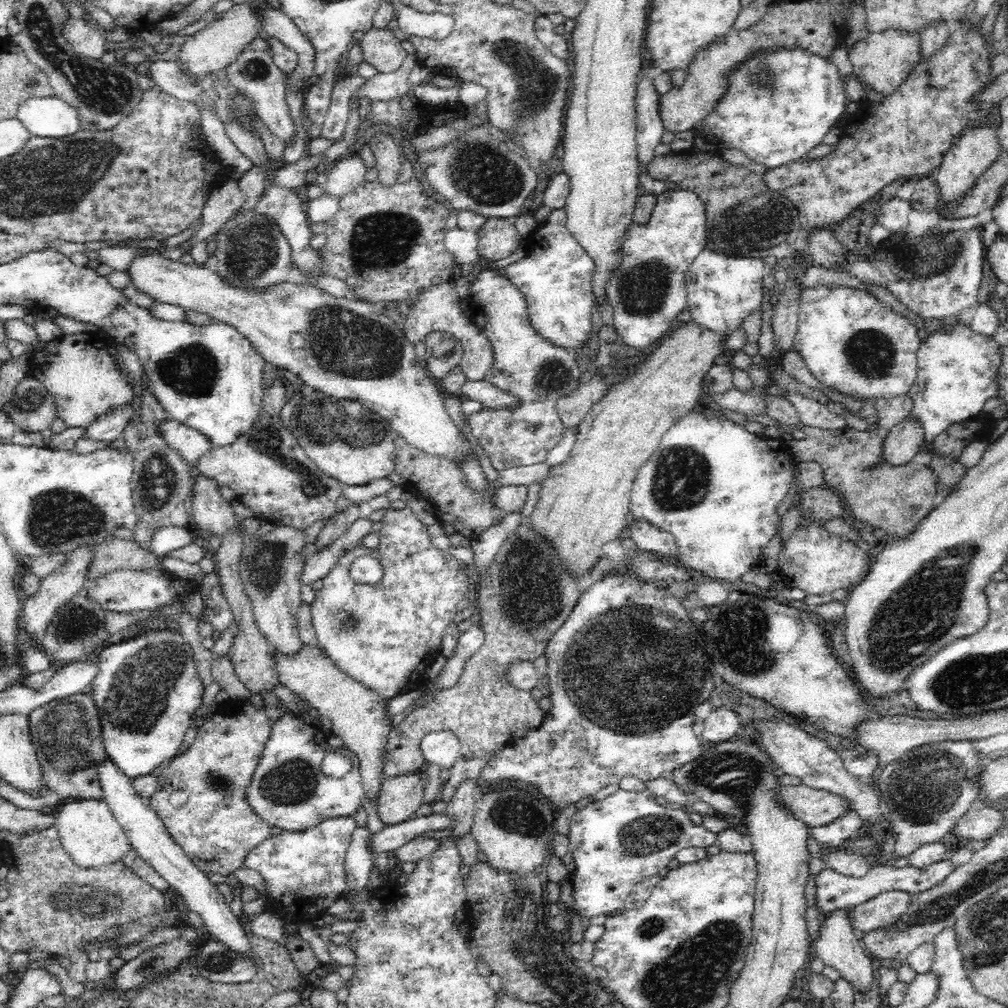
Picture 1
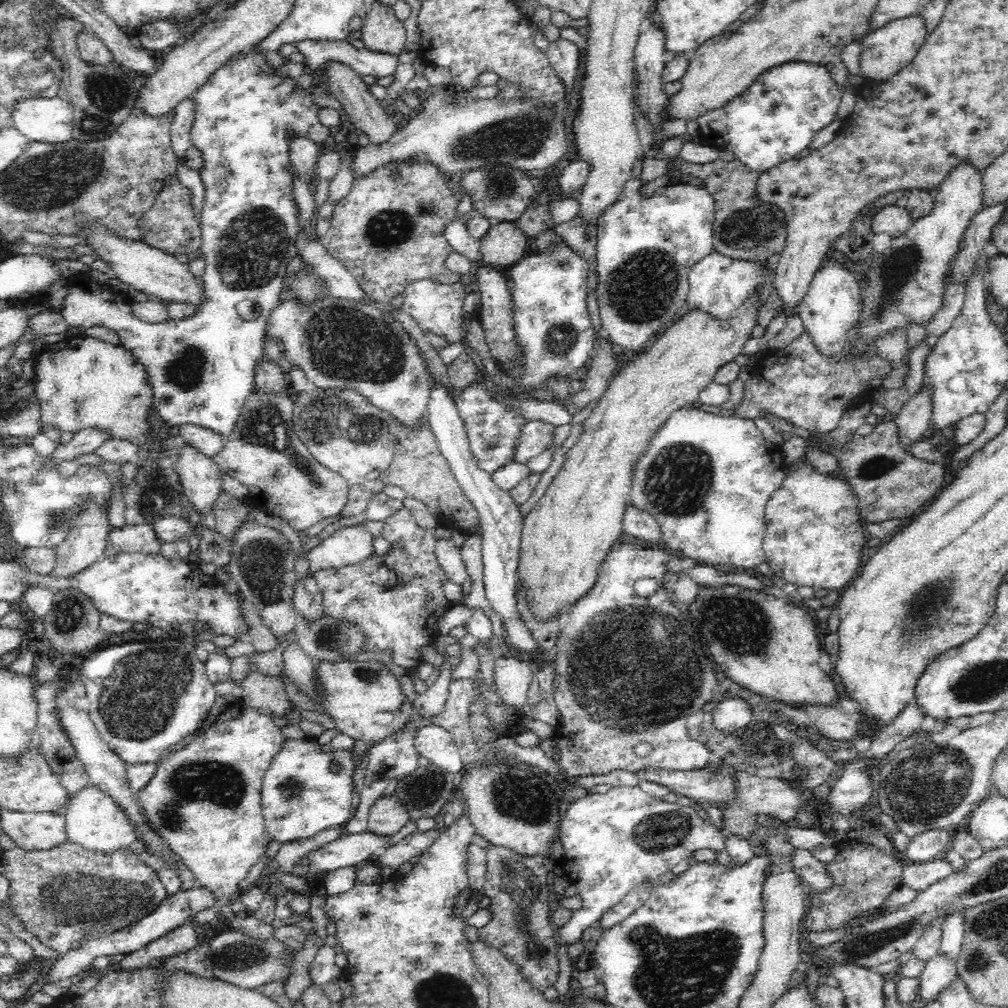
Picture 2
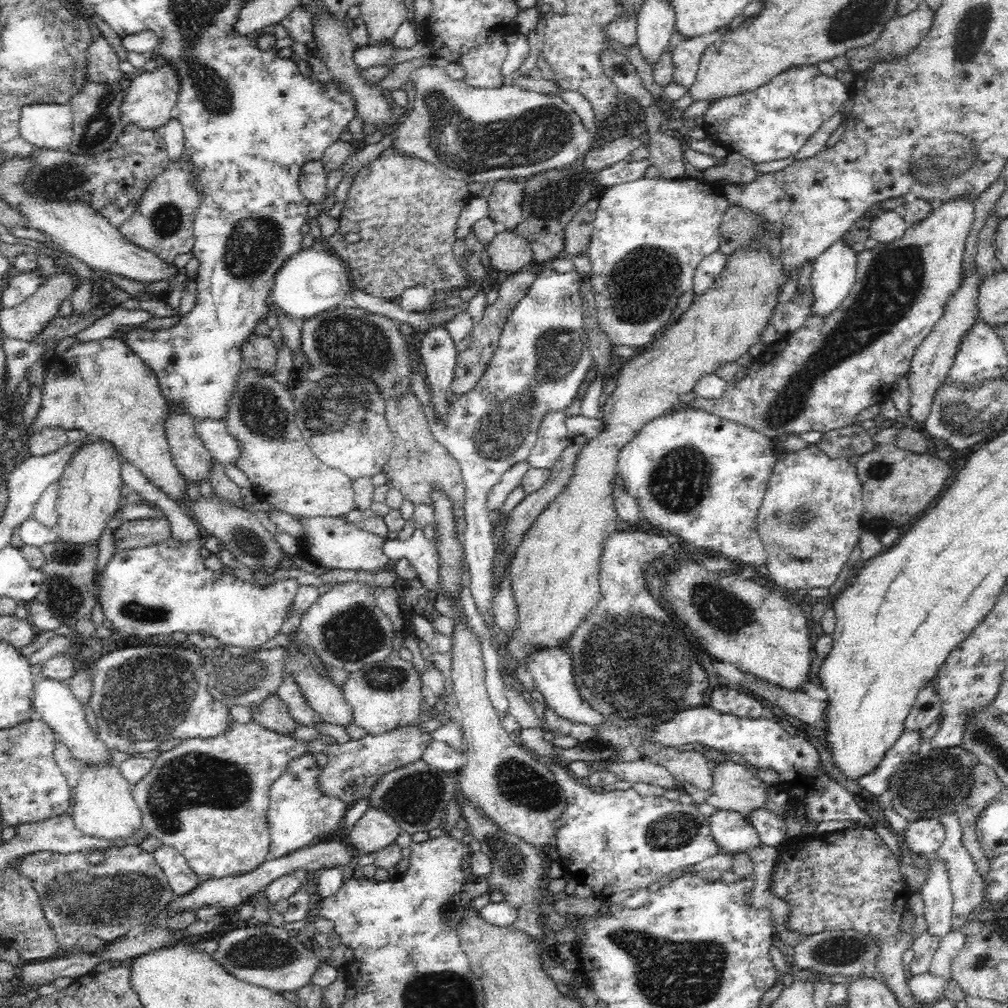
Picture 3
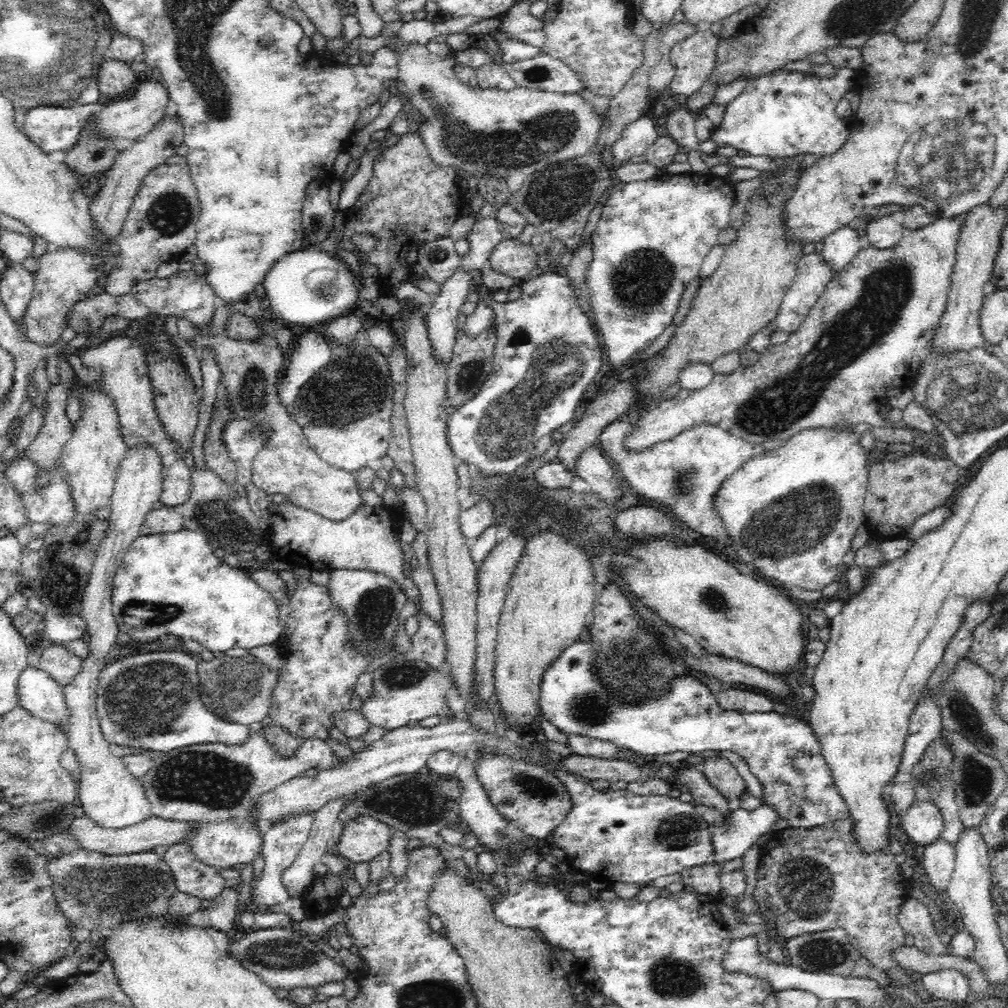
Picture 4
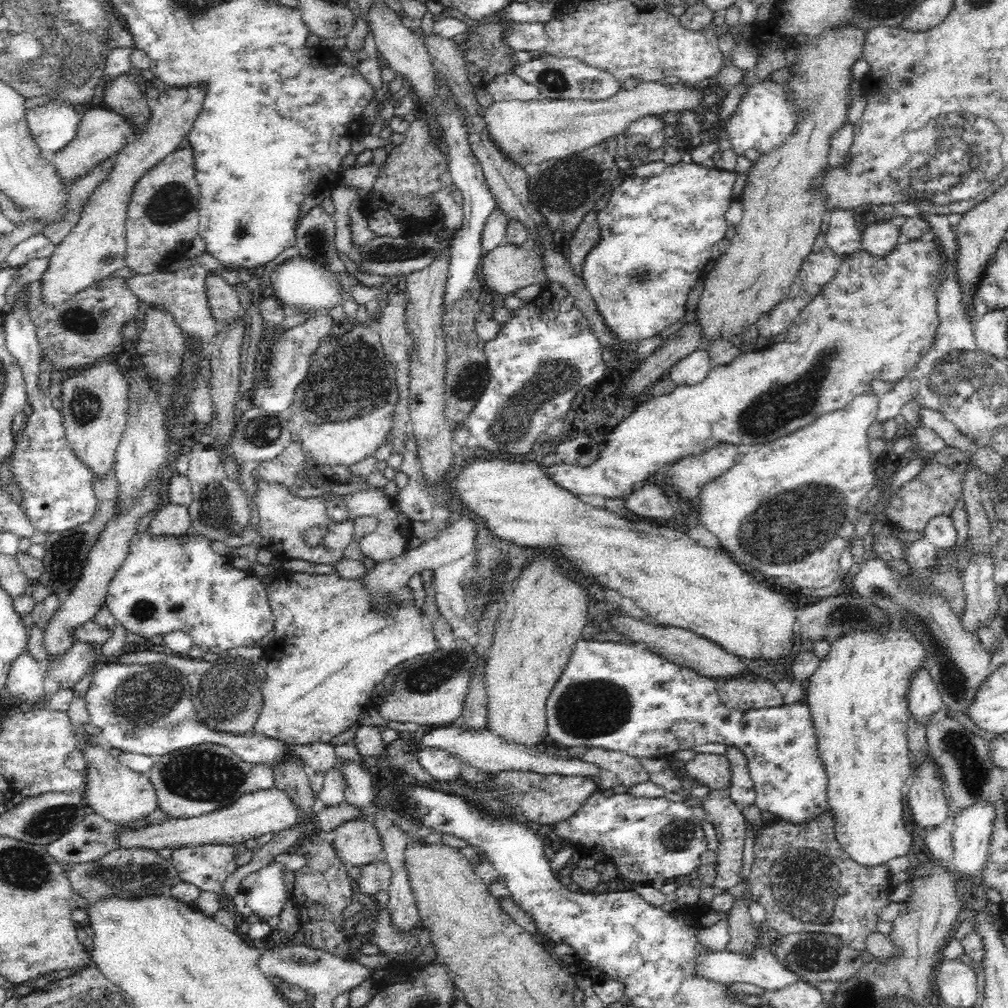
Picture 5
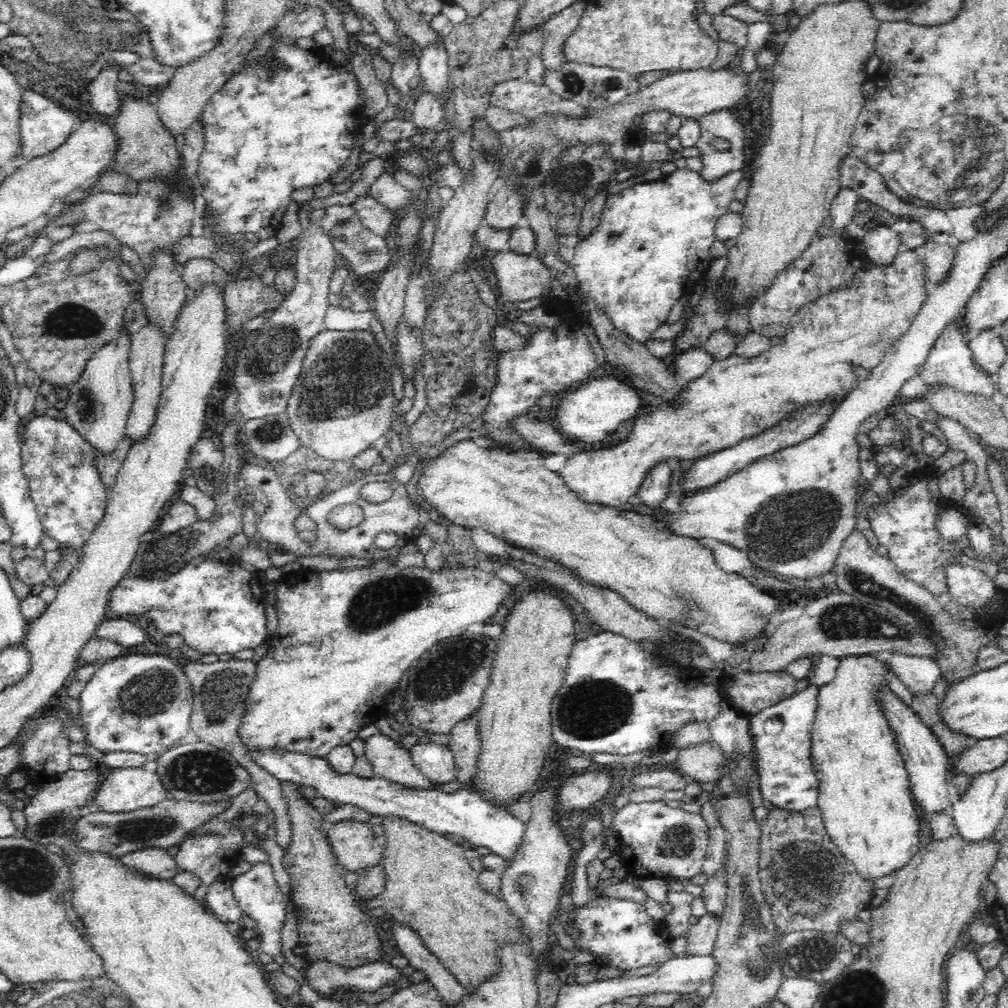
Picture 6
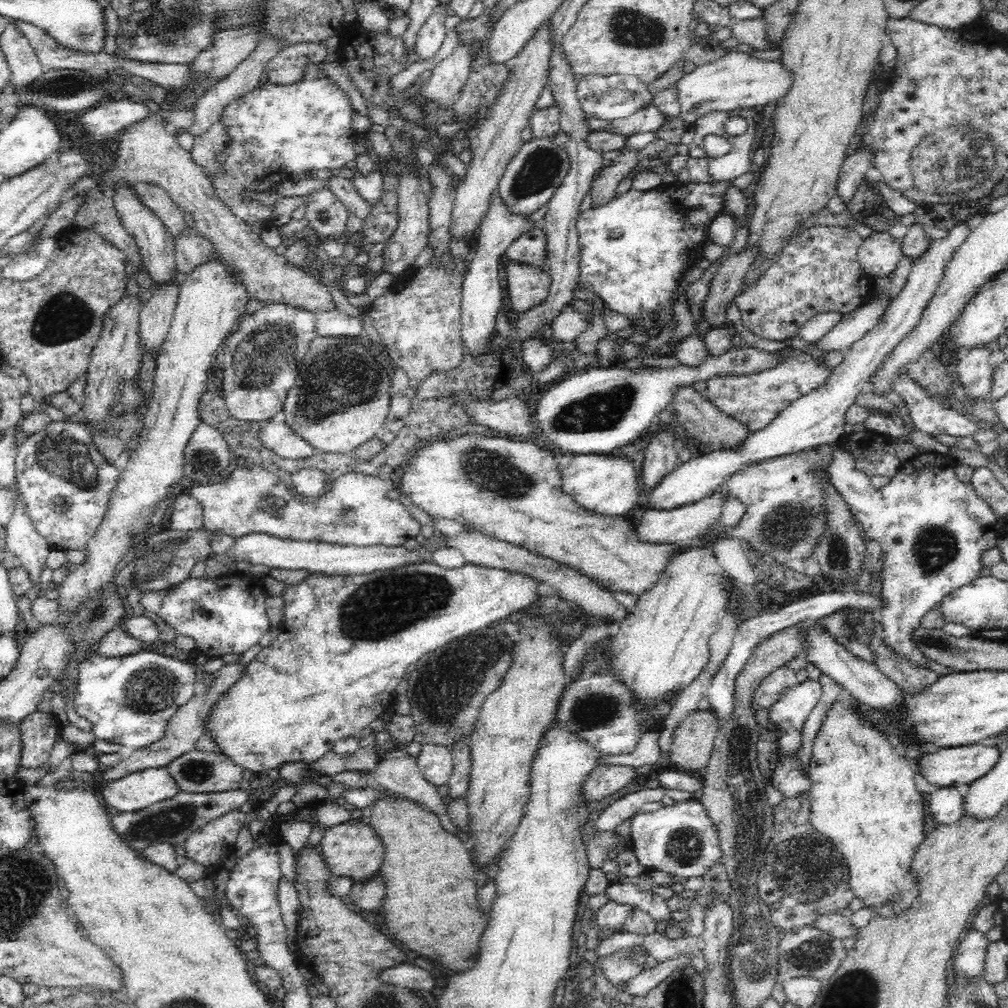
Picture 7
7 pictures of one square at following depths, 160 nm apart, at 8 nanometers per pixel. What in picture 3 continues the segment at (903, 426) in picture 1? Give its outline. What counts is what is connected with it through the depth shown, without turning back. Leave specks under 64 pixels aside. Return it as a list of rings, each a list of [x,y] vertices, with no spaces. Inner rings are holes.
[[[976,261],[965,270],[965,277],[959,287],[946,299],[942,318],[934,324],[932,331],[916,348],[910,366],[908,383],[910,383],[910,416],[915,423],[925,422],[931,409],[936,390],[940,388],[948,377],[949,370],[956,361],[957,353],[961,348],[963,337],[970,334],[975,321],[979,318],[979,290],[986,276],[978,271]]]

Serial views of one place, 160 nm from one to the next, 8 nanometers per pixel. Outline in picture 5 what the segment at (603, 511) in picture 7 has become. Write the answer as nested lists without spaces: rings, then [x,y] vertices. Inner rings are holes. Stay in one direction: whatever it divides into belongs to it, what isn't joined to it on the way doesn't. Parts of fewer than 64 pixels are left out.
[[[920,239],[910,241],[902,240],[894,247],[894,250],[885,257],[872,256],[864,249],[854,251],[842,262],[838,274],[836,274],[830,282],[827,282],[823,286],[823,289],[812,297],[812,300],[804,307],[802,312],[798,314],[798,317],[794,318],[794,321],[790,324],[790,328],[788,328],[788,331],[785,333],[786,338],[784,338],[782,342],[776,342],[762,351],[750,351],[747,354],[738,354],[732,362],[728,362],[724,366],[713,366],[706,378],[699,384],[676,386],[670,394],[660,397],[648,395],[646,401],[640,403],[634,412],[631,412],[629,416],[624,418],[624,420],[614,428],[614,432],[608,436],[606,446],[602,447],[598,458],[596,458],[594,462],[588,464],[588,466],[579,466],[578,464],[565,464],[557,461],[557,464],[546,468],[548,474],[558,485],[569,490],[576,496],[603,496],[605,499],[610,498],[610,500],[622,498],[626,492],[639,489],[642,484],[646,483],[646,480],[648,480],[650,476],[654,476],[654,474],[665,469],[666,466],[672,466],[673,463],[685,460],[689,457],[703,456],[716,446],[721,445],[722,442],[730,443],[734,447],[738,447],[740,444],[761,446],[766,444],[766,442],[772,442],[784,436],[786,433],[790,434],[793,430],[801,429],[803,426],[814,422],[815,418],[823,414],[840,410],[843,406],[852,402],[858,394],[872,390],[872,381],[898,382],[900,378],[909,374],[909,370],[914,368],[914,366],[922,360],[929,352],[932,342],[934,342],[936,330],[938,330],[938,324],[940,324],[938,321],[935,292],[942,269],[943,258],[941,258],[941,252],[939,252],[939,246],[937,246],[935,240],[928,242]]]

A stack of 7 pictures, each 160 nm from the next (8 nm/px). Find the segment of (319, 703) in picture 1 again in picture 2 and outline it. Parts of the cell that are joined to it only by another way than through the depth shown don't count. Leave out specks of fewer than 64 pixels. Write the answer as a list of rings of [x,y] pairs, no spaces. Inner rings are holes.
[[[344,661],[317,663],[322,689],[326,694],[325,712],[329,714],[340,733],[355,740],[364,739],[378,744],[398,729],[405,727],[415,713],[413,702],[404,694],[398,676],[382,661]]]

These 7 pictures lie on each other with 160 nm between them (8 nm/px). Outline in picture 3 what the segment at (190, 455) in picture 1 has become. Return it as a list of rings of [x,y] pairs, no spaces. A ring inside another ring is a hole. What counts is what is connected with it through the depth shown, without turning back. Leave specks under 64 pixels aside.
[[[205,418],[197,421],[197,431],[213,459],[234,465],[243,454],[243,444],[228,430],[225,419]]]

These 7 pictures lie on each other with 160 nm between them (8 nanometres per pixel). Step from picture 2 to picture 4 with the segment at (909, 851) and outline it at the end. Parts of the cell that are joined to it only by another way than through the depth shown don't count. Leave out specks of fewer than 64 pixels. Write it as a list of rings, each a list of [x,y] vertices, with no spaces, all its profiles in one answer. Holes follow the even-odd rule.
[[[918,800],[902,814],[901,823],[909,839],[917,845],[928,846],[939,838],[944,830],[943,813],[930,800]]]

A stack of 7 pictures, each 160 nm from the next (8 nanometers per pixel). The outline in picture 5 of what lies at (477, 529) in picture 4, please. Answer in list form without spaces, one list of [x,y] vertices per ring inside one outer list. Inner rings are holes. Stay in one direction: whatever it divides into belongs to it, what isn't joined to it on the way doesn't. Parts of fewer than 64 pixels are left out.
[[[458,516],[458,519],[448,530],[444,530],[438,537],[423,541],[416,548],[407,548],[400,556],[376,562],[374,567],[362,579],[369,586],[371,595],[374,595],[376,609],[385,610],[392,602],[405,603],[413,599],[412,592],[407,590],[407,581],[414,573],[423,570],[434,570],[449,562],[460,560],[464,556],[473,555],[475,551],[477,524],[468,516]]]

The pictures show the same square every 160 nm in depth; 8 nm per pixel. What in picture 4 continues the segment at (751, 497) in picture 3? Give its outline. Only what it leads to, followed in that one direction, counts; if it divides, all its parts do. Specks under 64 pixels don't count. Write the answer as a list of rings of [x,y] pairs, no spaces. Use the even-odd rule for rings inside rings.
[[[631,417],[612,421],[597,440],[610,460],[621,466],[621,478],[634,490],[637,499],[672,511],[674,517],[701,536],[709,536],[717,542],[728,544],[729,536],[725,526],[713,507],[714,493],[722,481],[748,458],[762,454],[762,444],[745,441],[715,426],[698,426],[680,433],[680,436],[670,442],[662,442],[649,452],[628,455],[623,449],[622,441],[632,426]]]

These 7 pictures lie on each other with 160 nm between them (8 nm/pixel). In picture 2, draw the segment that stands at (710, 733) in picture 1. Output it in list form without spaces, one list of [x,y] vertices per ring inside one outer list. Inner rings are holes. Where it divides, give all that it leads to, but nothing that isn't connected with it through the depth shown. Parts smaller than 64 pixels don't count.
[[[736,694],[720,700],[712,712],[714,727],[724,734],[752,725],[752,706]]]

